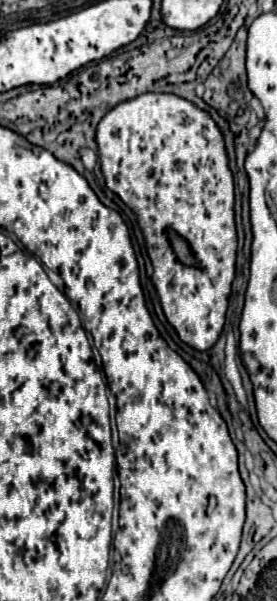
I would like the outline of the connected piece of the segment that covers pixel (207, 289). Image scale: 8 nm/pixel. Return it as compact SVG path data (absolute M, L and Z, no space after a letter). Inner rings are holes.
M147 92L117 104L101 118L97 124L97 148L107 188L115 192L137 216L139 228L145 236L147 254L153 264L153 284L157 288L165 318L185 344L195 350L209 350L217 342L225 324L237 252L233 176L227 166L225 144L219 128L193 102L175 94ZM167 228L173 228L187 240L195 256L191 266L177 260L167 238Z

